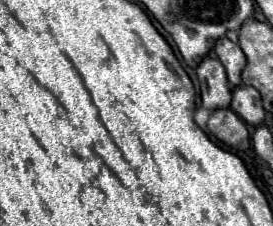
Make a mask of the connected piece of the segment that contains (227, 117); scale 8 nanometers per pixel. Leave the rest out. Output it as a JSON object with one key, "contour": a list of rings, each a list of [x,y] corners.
{"contour":[[[217,109],[207,121],[211,135],[233,151],[247,151],[251,147],[251,137],[245,121],[231,109]]]}

